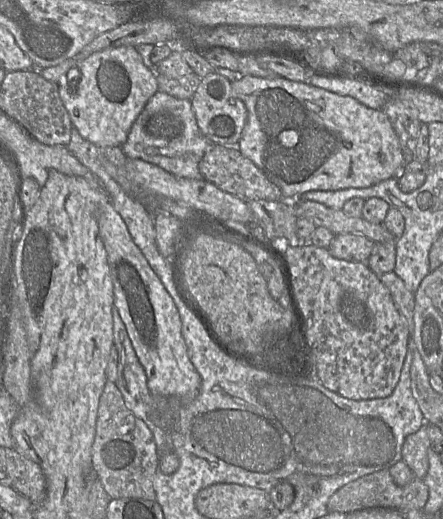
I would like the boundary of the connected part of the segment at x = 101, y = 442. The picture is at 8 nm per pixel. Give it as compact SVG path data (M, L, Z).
M107 380L99 400L92 464L111 499L139 498L156 501L153 478L158 469L158 450L147 425L125 404L116 383Z

